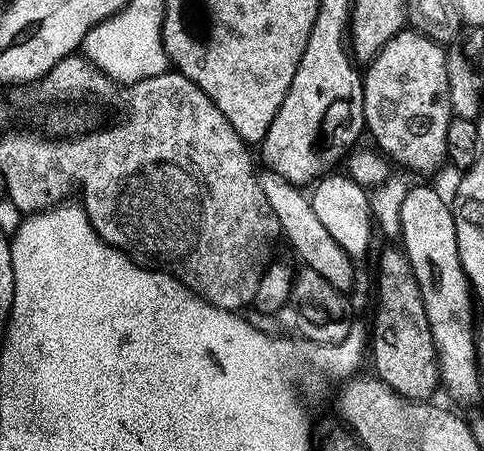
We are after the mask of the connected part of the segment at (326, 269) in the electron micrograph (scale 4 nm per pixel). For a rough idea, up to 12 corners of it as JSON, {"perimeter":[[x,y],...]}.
{"perimeter":[[259,180],[300,264],[353,289],[354,258],[319,223],[306,190]]}

